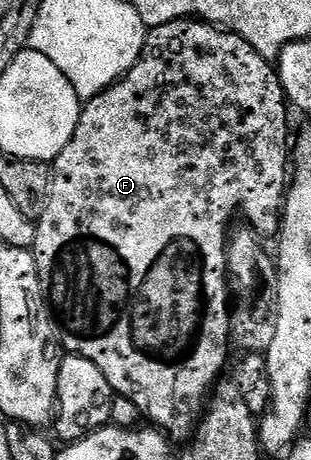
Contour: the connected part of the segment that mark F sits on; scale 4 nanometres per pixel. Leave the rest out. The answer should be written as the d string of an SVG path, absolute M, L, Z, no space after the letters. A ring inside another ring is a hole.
M203 19L171 21L165 25L149 28L144 39L144 50L140 58L134 63L134 67L130 67L130 71L124 74L119 81L113 83L109 89L83 102L80 110L80 118L78 119L78 127L74 127L74 135L70 139L70 143L66 143L66 147L62 147L62 151L56 156L56 160L51 162L52 186L50 187L50 195L48 196L48 202L42 211L42 215L36 221L36 242L32 245L31 250L36 255L38 275L42 284L44 284L44 292L48 298L48 304L54 310L55 320L60 326L60 341L68 353L77 353L86 359L90 359L90 363L94 363L94 367L98 367L98 371L102 371L102 375L106 375L113 394L134 402L138 406L141 418L148 420L149 417L152 420L149 422L155 428L159 429L161 433L171 438L173 442L184 440L184 442L187 442L195 434L196 427L200 424L201 416L206 408L206 402L216 382L221 380L223 373L220 372L223 371L224 364L228 361L228 345L230 346L230 338L232 336L232 314L230 312L230 290L228 288L228 238L230 236L230 226L233 224L231 221L235 219L236 212L240 209L241 215L248 220L245 222L261 235L267 235L267 233L275 234L282 224L282 206L286 196L286 186L290 181L288 109L290 110L290 105L284 96L284 88L280 82L277 66L269 58L262 56L249 41L242 39L237 33L231 32L219 25L211 24Z

